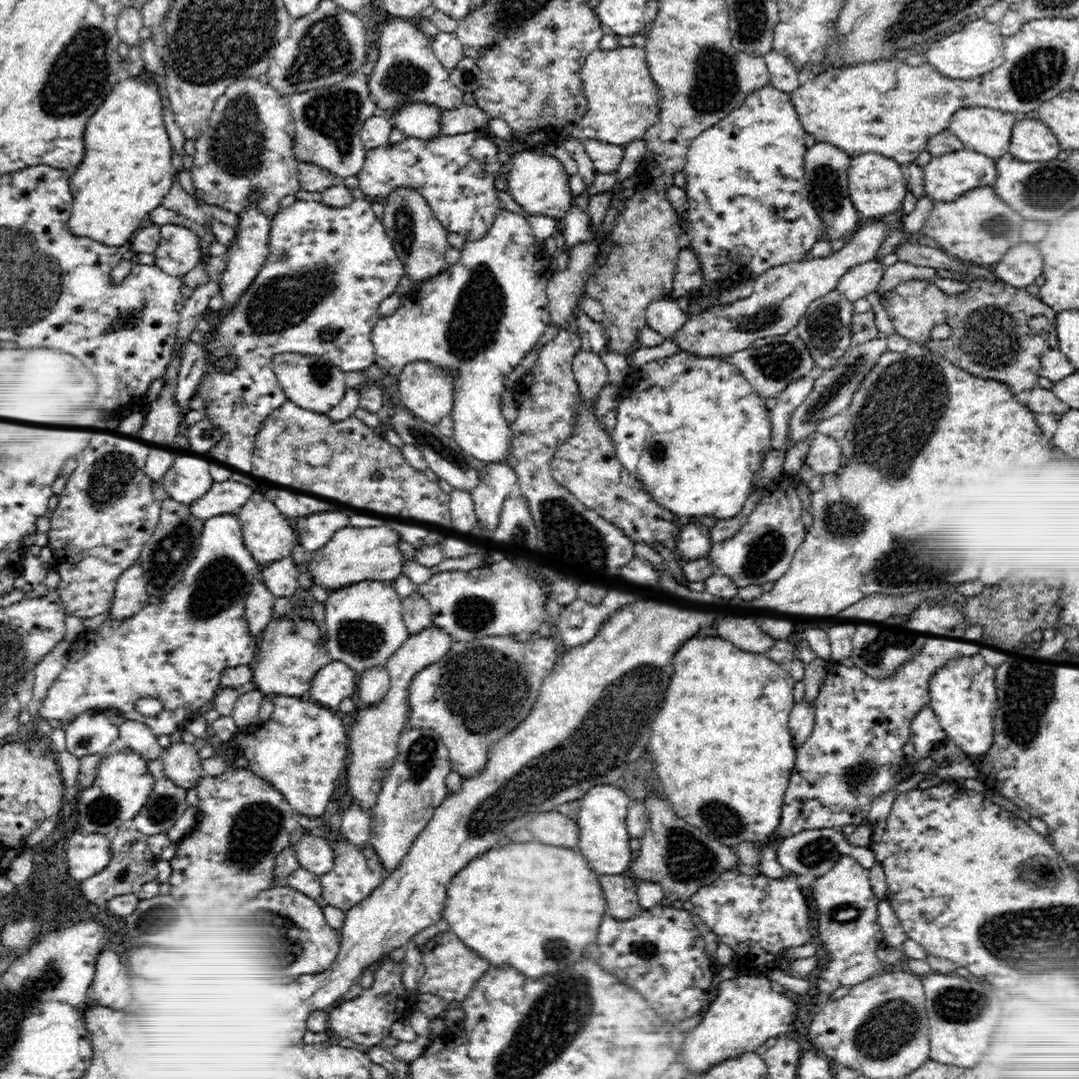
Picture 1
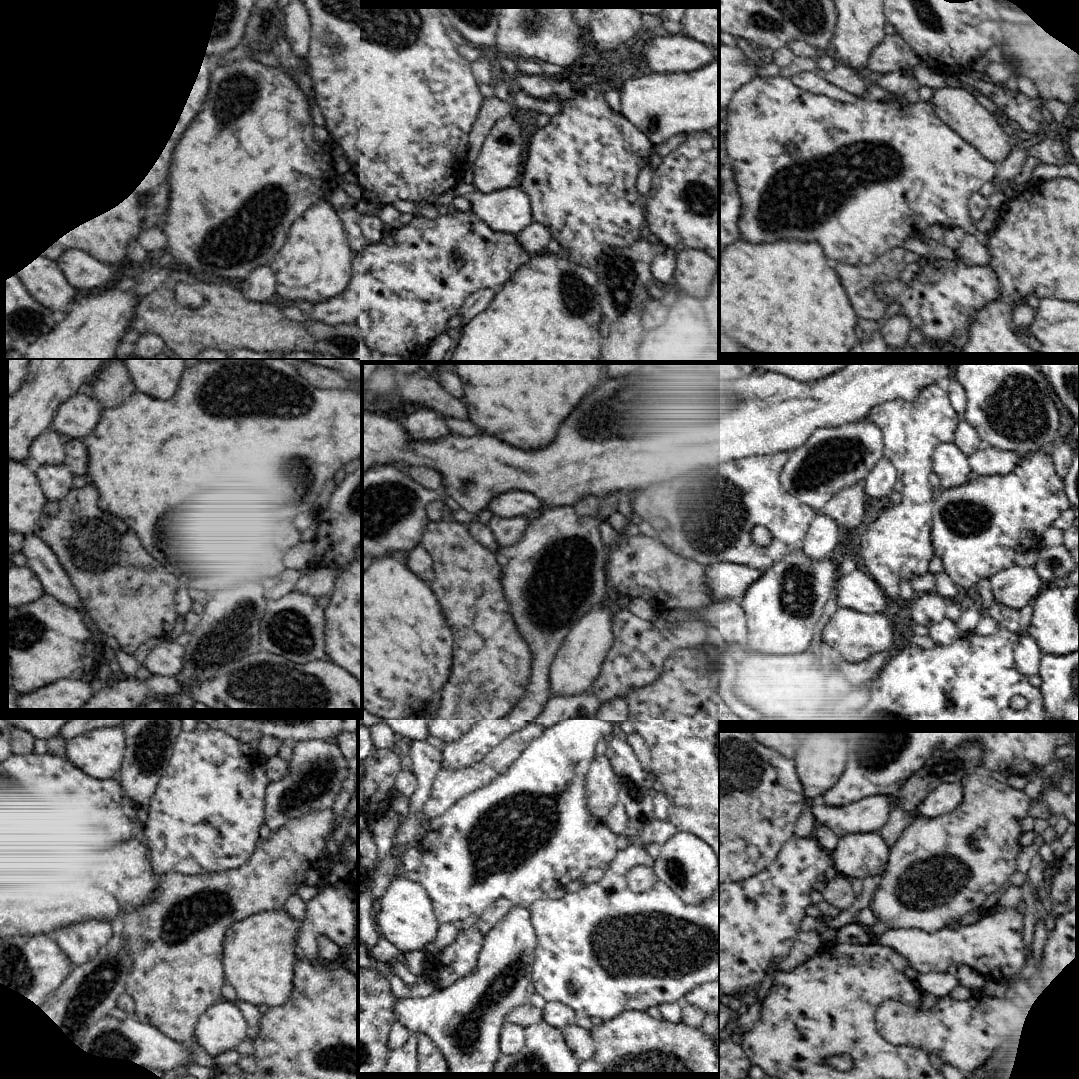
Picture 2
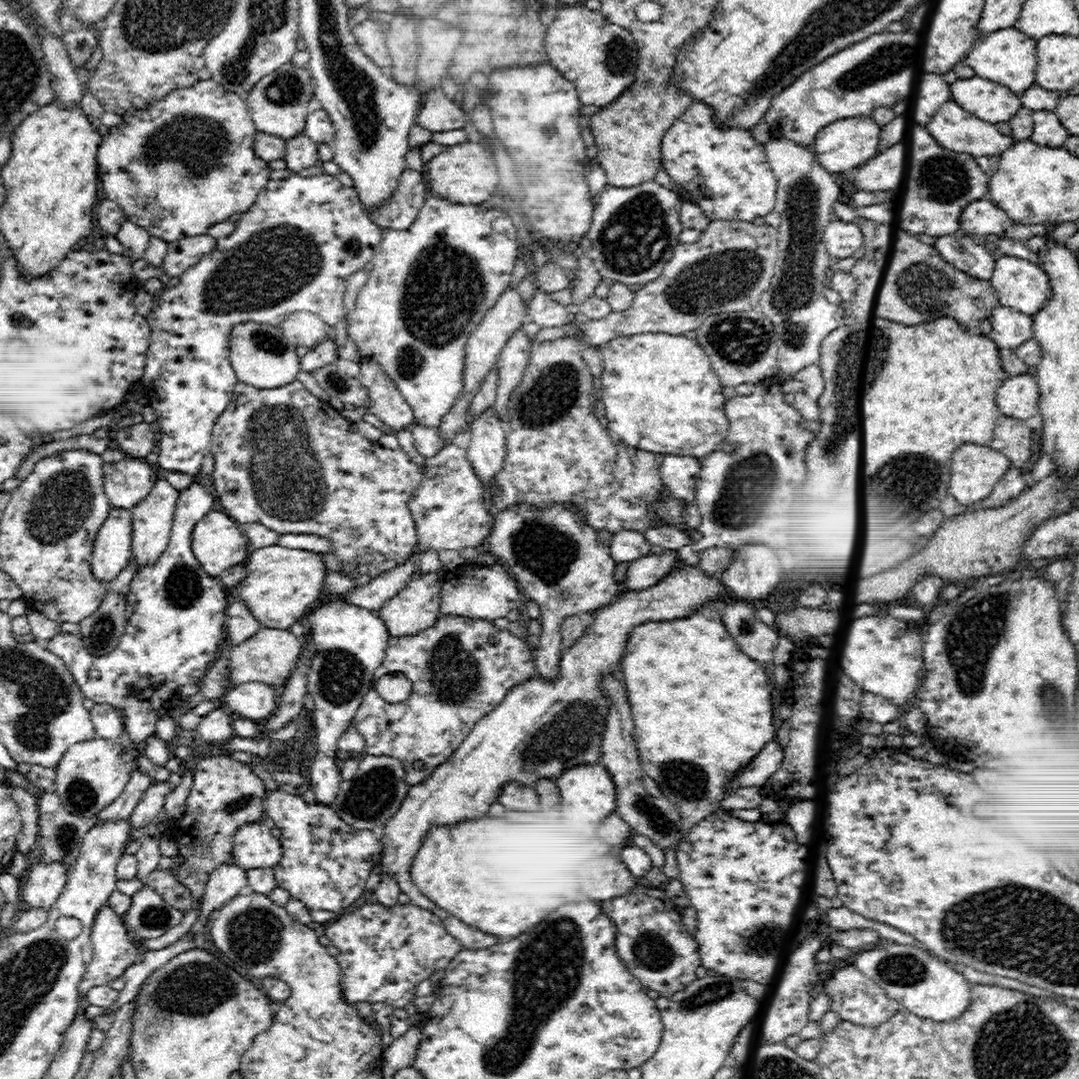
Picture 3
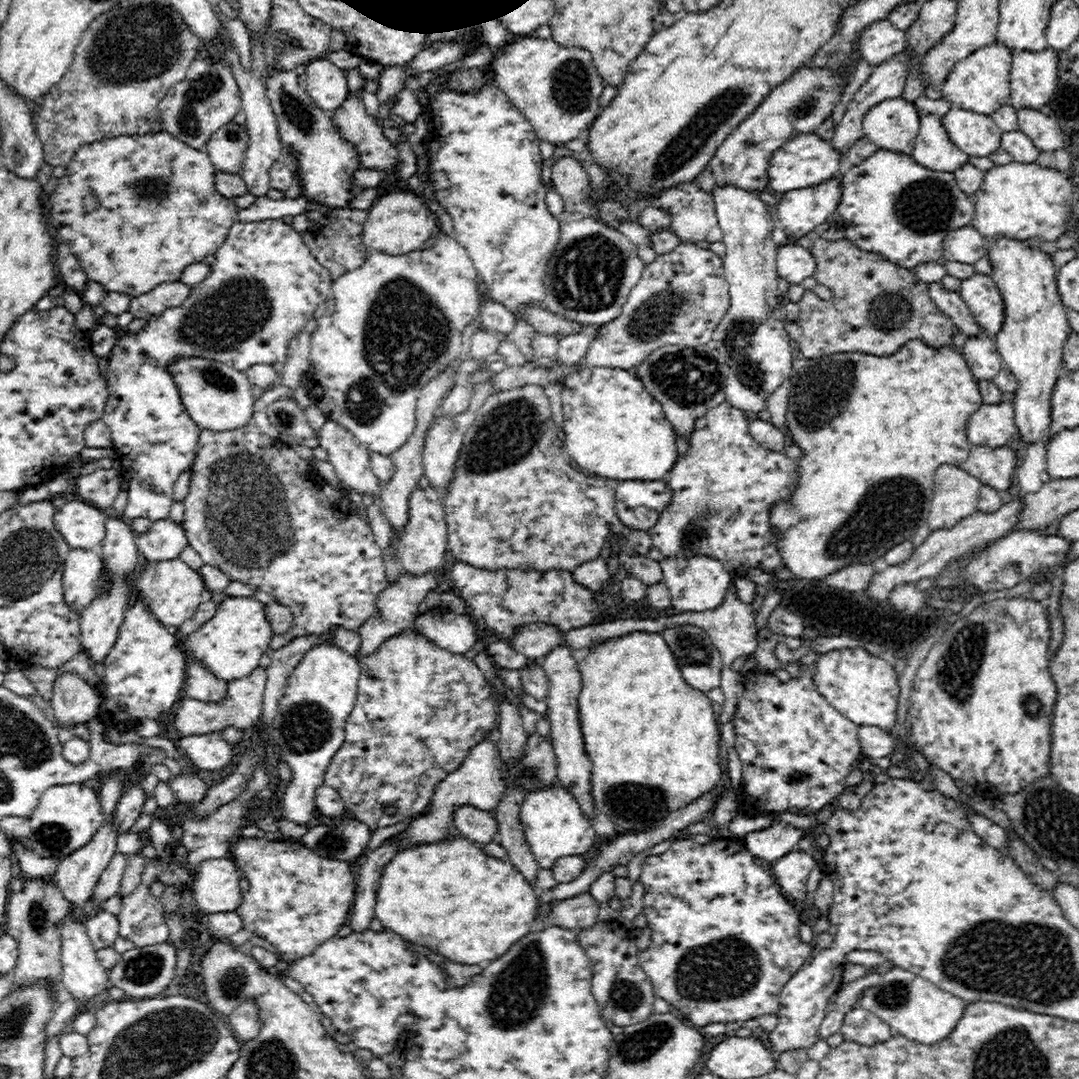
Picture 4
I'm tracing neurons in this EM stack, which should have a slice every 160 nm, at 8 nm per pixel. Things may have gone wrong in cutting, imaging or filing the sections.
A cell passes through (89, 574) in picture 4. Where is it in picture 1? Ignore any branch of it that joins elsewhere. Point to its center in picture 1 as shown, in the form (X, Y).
(131, 596)

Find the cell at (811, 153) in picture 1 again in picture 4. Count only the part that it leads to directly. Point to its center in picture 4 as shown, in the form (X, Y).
(759, 360)

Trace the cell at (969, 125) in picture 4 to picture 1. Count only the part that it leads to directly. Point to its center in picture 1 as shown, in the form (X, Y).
(1032, 141)

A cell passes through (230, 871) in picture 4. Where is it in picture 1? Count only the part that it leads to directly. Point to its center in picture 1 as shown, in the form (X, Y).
(314, 854)

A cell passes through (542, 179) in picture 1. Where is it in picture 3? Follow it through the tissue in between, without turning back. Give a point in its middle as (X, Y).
(464, 174)

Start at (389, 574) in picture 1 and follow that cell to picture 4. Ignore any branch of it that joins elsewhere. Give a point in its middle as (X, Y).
(230, 646)

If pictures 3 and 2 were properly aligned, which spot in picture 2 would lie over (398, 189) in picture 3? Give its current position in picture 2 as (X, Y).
(485, 938)

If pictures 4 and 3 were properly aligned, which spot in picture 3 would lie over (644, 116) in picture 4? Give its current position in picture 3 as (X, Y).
(697, 84)

